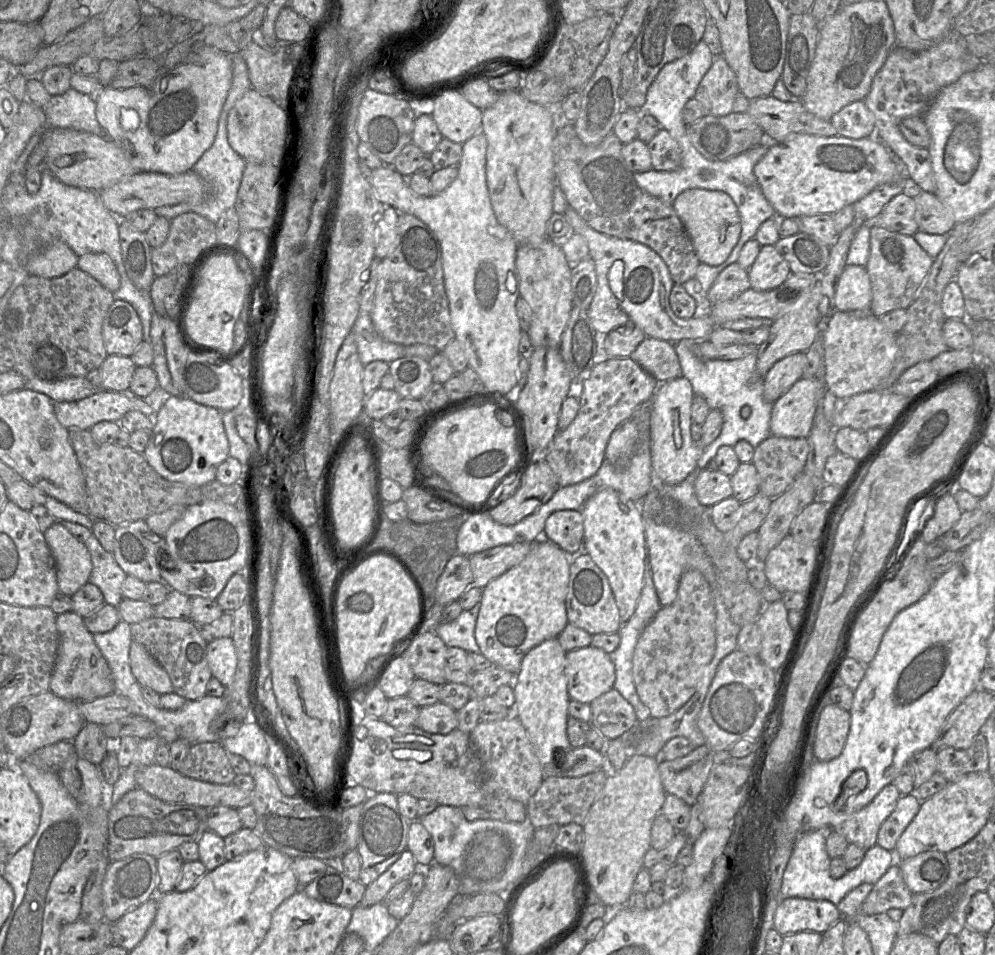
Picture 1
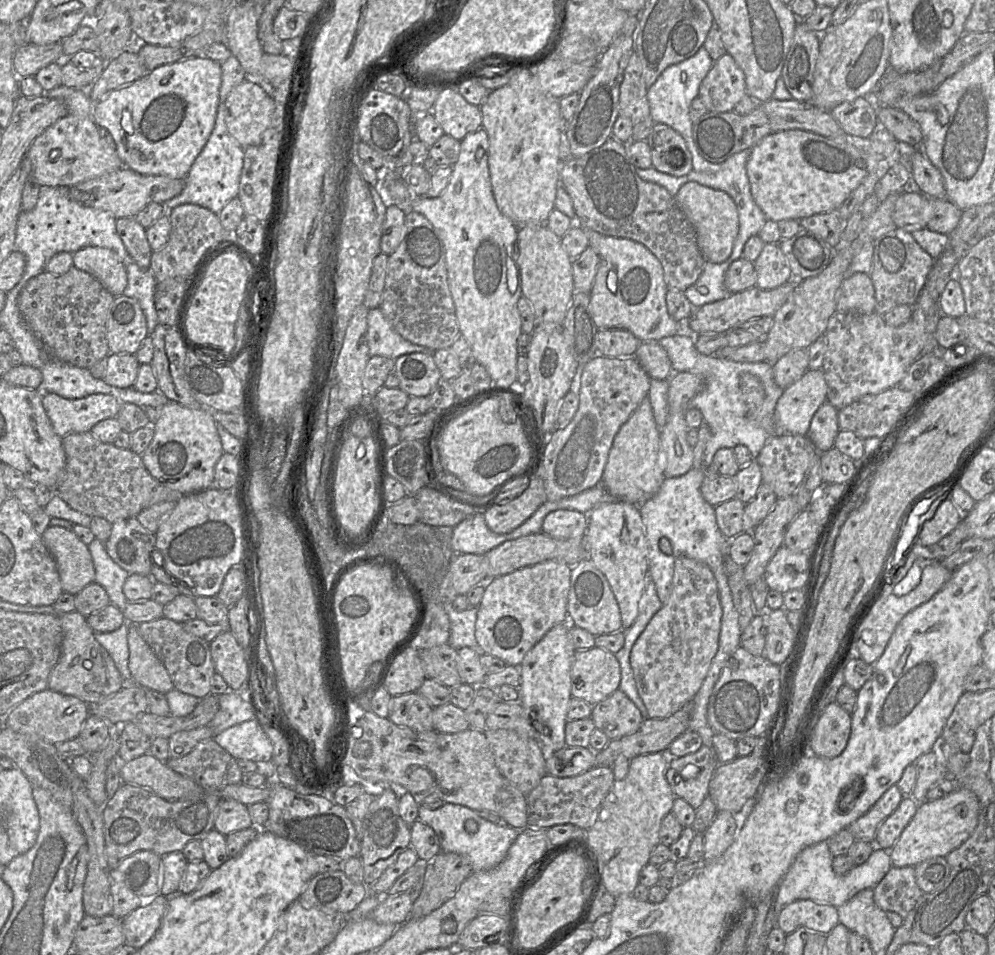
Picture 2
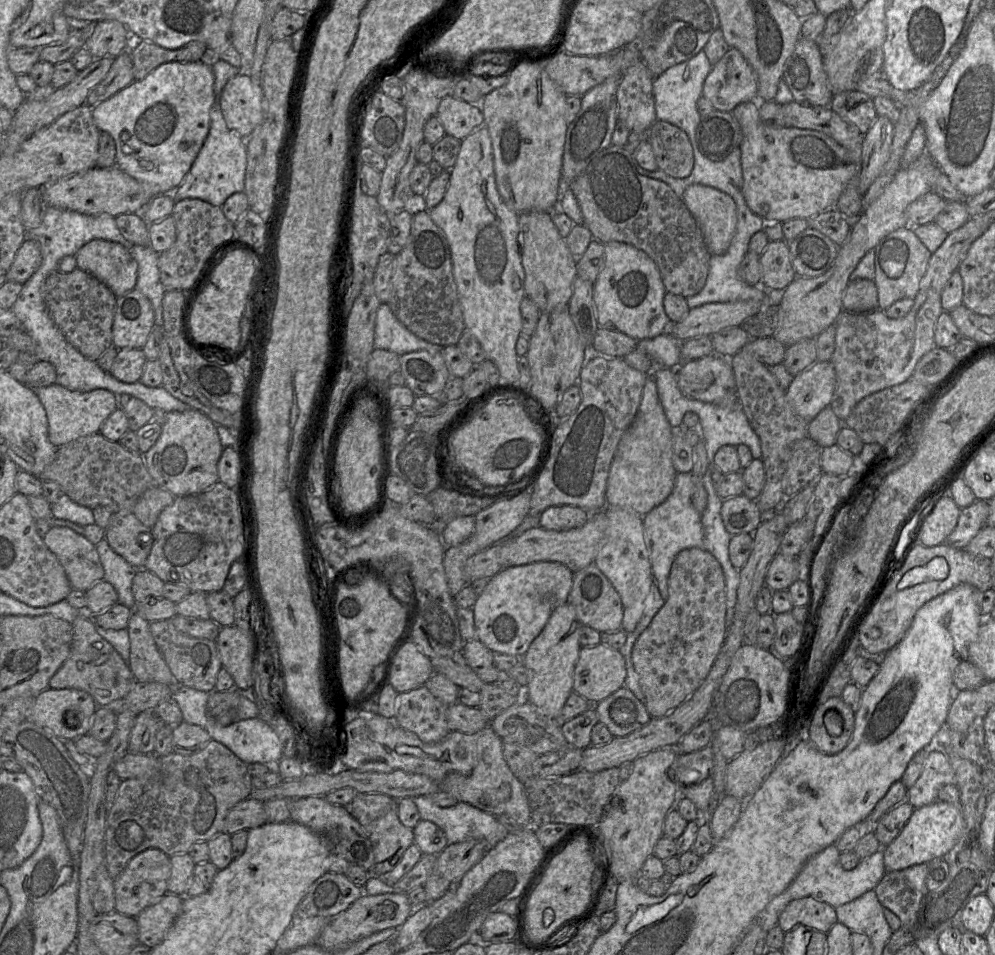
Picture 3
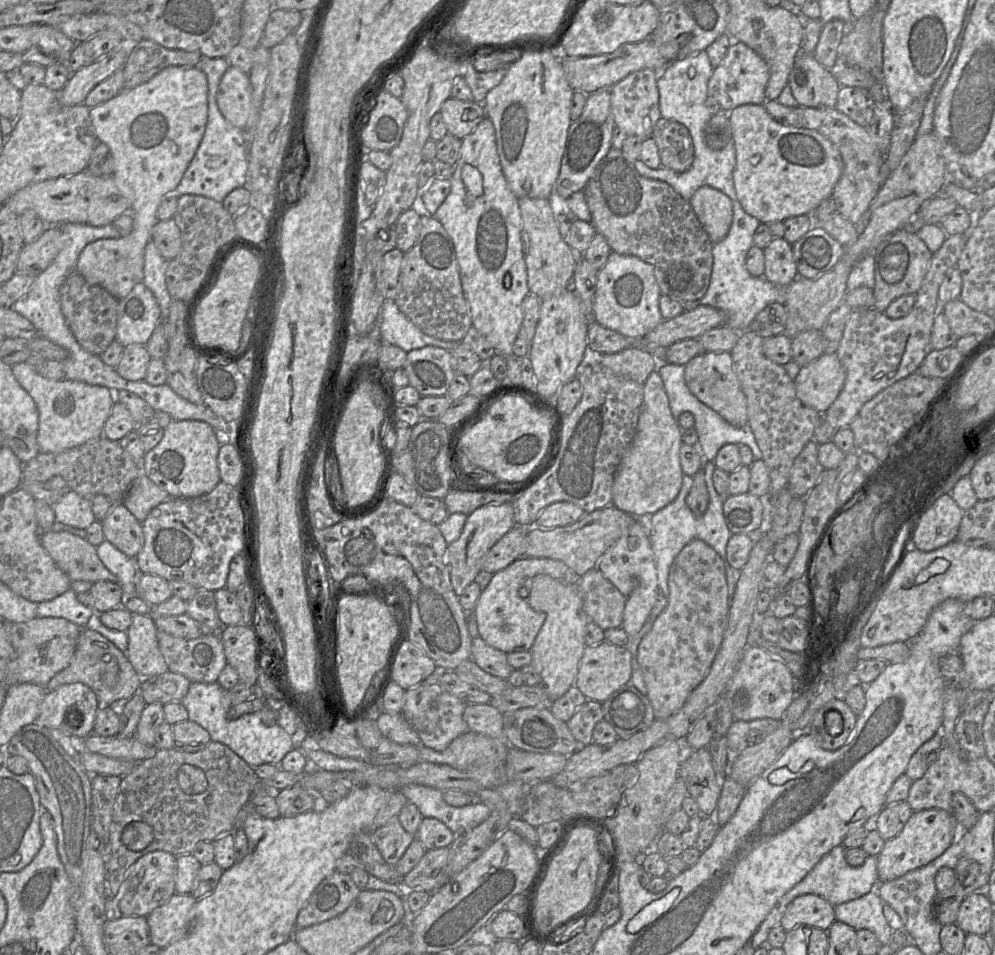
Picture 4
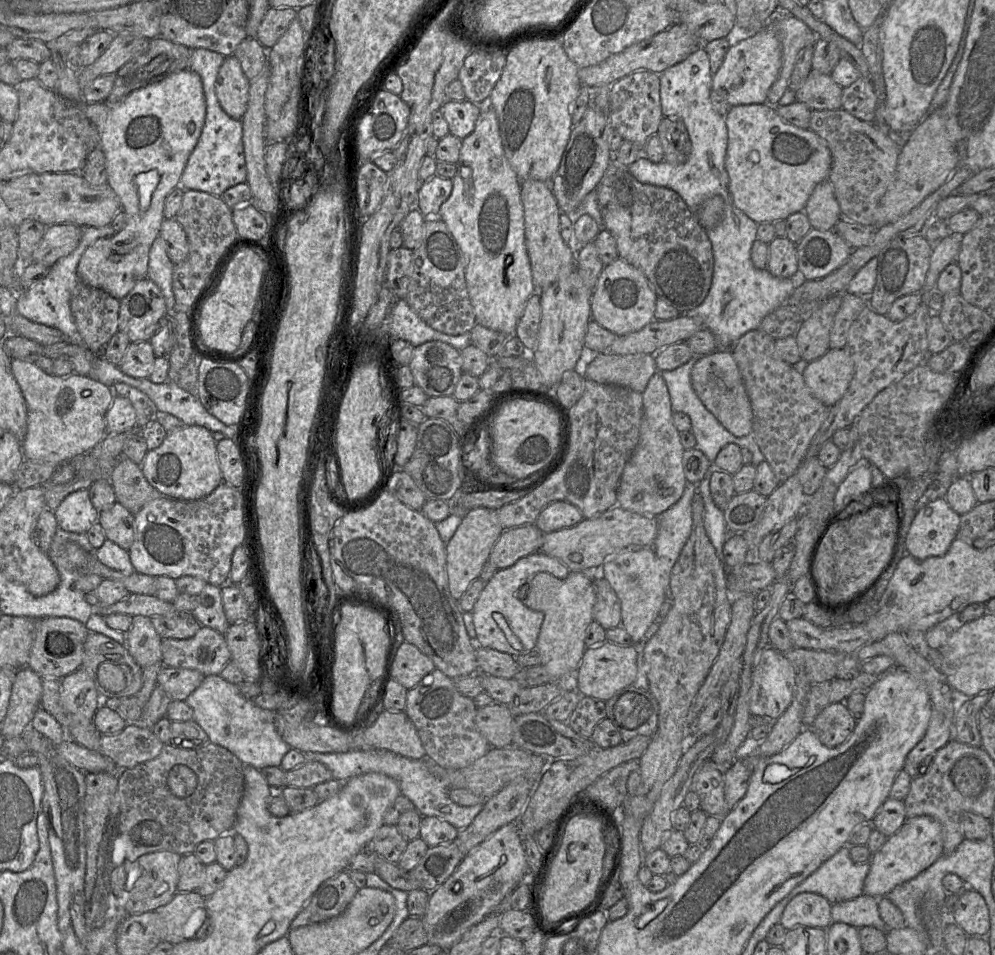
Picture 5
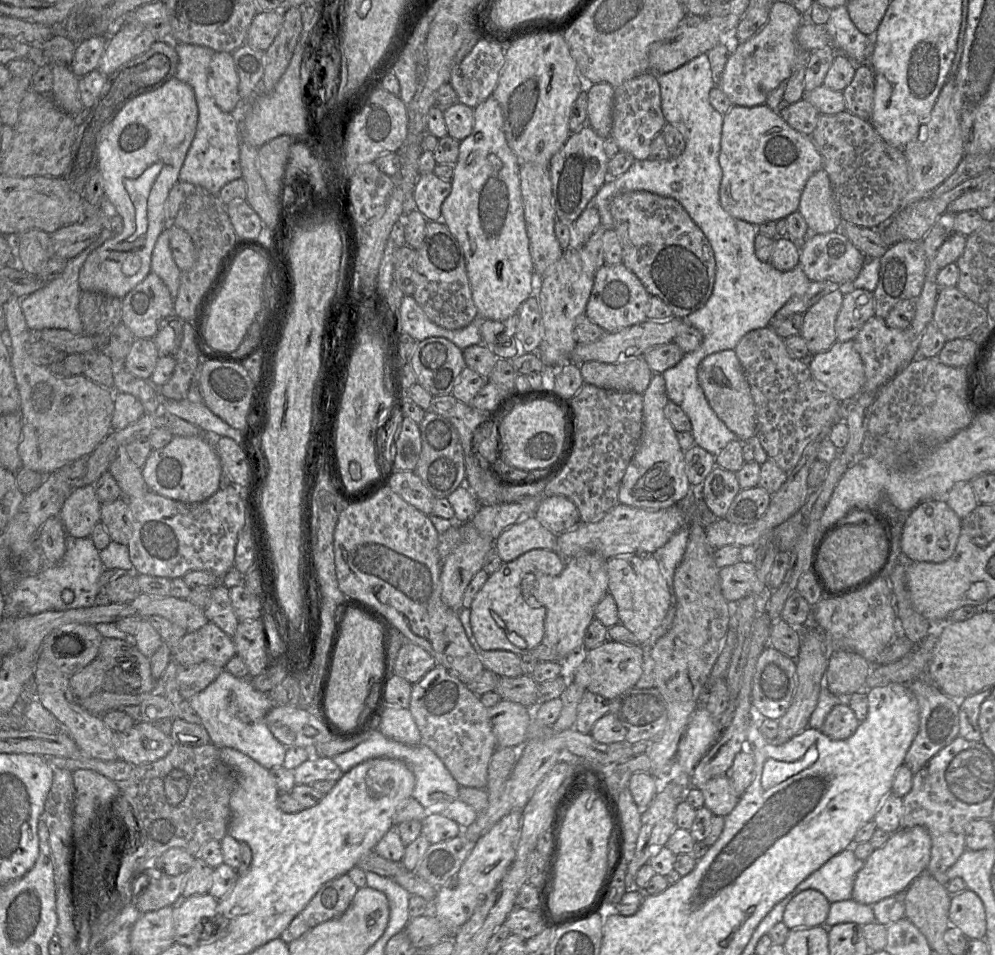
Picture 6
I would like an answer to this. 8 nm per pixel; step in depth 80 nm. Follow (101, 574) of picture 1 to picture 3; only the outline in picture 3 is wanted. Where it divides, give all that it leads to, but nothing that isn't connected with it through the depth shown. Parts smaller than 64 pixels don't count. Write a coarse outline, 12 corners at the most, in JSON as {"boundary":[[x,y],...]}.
{"boundary":[[104,538],[96,549],[104,580],[118,603],[135,609],[132,581],[138,568]]}

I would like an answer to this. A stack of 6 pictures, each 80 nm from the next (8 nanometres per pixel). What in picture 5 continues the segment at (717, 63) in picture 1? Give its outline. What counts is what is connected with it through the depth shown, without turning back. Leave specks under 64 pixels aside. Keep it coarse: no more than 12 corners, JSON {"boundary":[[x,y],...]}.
{"boundary":[[772,29],[734,38],[712,77],[731,107],[767,104],[782,65]]}

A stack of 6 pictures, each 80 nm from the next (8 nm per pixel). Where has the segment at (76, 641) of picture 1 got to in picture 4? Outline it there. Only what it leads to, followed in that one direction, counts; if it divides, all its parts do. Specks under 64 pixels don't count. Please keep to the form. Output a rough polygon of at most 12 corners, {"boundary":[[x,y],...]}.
{"boundary":[[82,628],[52,691],[82,683],[101,705],[122,704],[142,678],[126,653]]}

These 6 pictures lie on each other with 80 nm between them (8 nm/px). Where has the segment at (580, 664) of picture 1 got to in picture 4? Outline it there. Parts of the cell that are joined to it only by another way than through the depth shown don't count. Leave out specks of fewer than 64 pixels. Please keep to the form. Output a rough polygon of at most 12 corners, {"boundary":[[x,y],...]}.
{"boundary":[[603,641],[586,646],[575,686],[605,702],[632,677],[632,654]]}

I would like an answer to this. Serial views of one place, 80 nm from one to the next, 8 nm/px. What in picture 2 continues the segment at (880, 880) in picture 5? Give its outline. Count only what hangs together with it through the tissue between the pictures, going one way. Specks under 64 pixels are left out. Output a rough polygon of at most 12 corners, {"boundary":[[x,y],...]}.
{"boundary":[[962,787],[917,811],[892,866],[946,857],[973,833],[976,795]]}

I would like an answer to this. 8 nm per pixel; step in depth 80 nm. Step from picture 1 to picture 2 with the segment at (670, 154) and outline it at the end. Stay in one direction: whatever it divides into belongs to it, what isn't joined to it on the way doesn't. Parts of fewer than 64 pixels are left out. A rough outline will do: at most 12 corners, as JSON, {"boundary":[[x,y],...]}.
{"boundary":[[656,123],[645,140],[653,168],[675,177],[692,170],[683,137]]}

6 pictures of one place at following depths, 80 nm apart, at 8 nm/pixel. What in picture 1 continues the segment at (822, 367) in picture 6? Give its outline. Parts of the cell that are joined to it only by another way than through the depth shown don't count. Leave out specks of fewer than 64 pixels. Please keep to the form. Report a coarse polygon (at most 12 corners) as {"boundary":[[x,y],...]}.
{"boundary":[[799,379],[773,403],[773,436],[807,438],[825,384]]}

